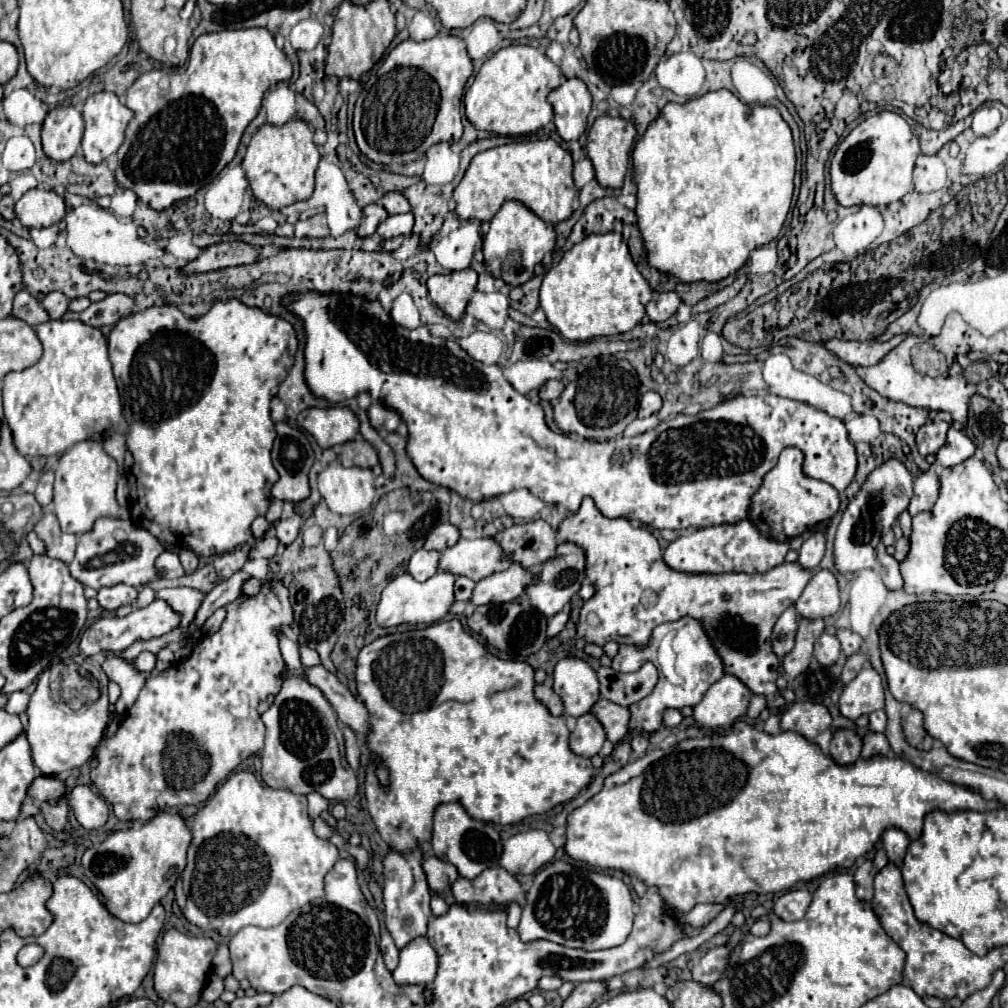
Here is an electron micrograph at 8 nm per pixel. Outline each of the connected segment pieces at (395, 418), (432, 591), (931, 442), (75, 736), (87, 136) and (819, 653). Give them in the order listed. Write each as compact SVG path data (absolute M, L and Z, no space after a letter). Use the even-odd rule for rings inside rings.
M374 402L370 408L368 408L368 414L370 414L370 424L376 428L376 430L386 430L386 432L396 432L396 428L402 424L402 416L384 406L382 402Z
M438 570L426 582L412 580L408 572L396 576L382 592L376 622L380 626L398 626L398 624L432 624L442 620L450 612L450 606L454 604L454 580L456 576L444 570Z
M928 420L916 434L916 444L922 456L928 454L936 454L946 440L946 432L948 432L950 424L946 422L936 422L936 420Z
M72 656L52 664L38 678L38 686L28 704L28 742L32 760L44 776L80 768L88 762L110 720L108 710L108 676L100 666L102 656Z
M96 92L92 96L86 98L84 106L82 106L82 116L84 116L84 138L82 138L82 152L84 152L84 158L92 164L100 164L104 162L110 154L116 154L120 144L124 142L124 130L128 126L128 122L132 120L134 112L124 106L118 96L114 92Z
M822 632L822 636L818 638L816 646L814 646L814 656L818 658L820 664L824 666L832 666L838 656L840 656L840 642L834 634L828 634L828 632Z

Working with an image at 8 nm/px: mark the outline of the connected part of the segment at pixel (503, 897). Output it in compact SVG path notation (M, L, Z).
M502 866L486 868L478 878L458 878L452 884L452 894L460 904L482 904L482 906L506 906L518 902L524 906L526 892L522 884Z

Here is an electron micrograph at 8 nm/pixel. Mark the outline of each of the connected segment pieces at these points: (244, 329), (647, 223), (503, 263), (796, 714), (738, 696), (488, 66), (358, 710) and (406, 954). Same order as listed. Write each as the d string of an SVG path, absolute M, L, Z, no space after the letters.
M228 298L228 300L216 300L216 304L204 316L200 316L200 320L192 320L192 318L184 316L178 308L172 308L172 304L150 306L142 312L120 318L112 328L108 342L110 342L110 362L112 362L116 382L118 382L122 406L124 406L124 418L130 424L130 436L126 440L126 446L134 456L134 464L128 474L132 522L136 526L148 530L150 534L158 536L164 546L192 548L196 552L196 556L216 556L216 554L230 552L240 544L246 544L252 538L250 524L256 516L266 514L270 498L272 498L270 488L278 480L278 472L274 470L272 460L270 460L272 442L276 438L274 422L270 418L270 400L272 400L274 386L278 388L282 384L284 376L288 376L288 372L294 364L294 356L298 350L298 336L296 336L294 326L288 320L284 320L282 316L264 312L256 306L246 306L238 298Z
M714 90L684 104L666 104L636 142L632 164L638 186L636 218L650 266L684 282L718 282L738 272L752 250L780 234L794 192L796 150L778 108L750 106L730 90Z
M508 200L490 220L490 230L484 236L482 244L484 264L488 266L494 278L502 278L506 284L520 286L534 276L534 266L542 262L544 254L552 252L554 244L556 244L556 232L552 224L546 224L522 202Z
M794 702L782 714L782 730L792 730L808 740L814 740L832 724L830 710L816 702Z
M724 674L714 682L700 704L694 706L694 720L702 728L718 728L736 722L746 714L752 692L742 680L732 674Z
M512 44L490 56L472 86L464 94L468 120L478 130L488 130L502 136L524 136L536 132L552 120L552 106L546 96L560 86L560 68L538 48Z
M310 666L304 670L304 678L322 690L322 694L328 698L328 702L332 704L332 708L338 714L338 720L348 726L350 730L354 730L358 736L368 736L368 710L364 708L364 704L350 694L350 690L338 680L336 674L332 674L330 670L326 670L324 666Z
M418 936L416 940L410 940L400 950L400 964L398 964L398 968L392 974L394 974L394 980L398 984L430 984L436 978L436 968L438 968L436 950L428 944L426 936Z

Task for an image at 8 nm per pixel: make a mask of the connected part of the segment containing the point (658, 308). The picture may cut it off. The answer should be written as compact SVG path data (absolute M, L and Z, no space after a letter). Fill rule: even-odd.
M662 292L662 294L654 294L654 300L646 306L646 312L652 322L662 322L668 320L672 314L676 314L680 304L682 300L676 292Z

